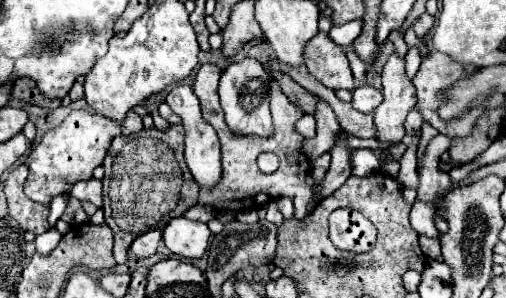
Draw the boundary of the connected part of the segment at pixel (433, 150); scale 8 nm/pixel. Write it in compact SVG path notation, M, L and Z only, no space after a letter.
M438 134L438 137L434 137L420 163L418 163L418 199L428 203L428 201L434 201L436 195L440 195L442 191L446 191L452 181L450 181L450 175L446 171L440 171L440 157L442 153L448 151L448 145L450 145L450 137L446 135Z

